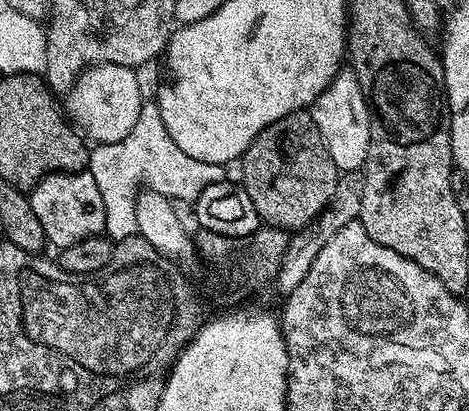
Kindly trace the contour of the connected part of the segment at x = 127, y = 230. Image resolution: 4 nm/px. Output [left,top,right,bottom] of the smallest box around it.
[89,100,225,242]

